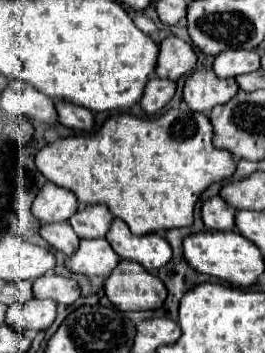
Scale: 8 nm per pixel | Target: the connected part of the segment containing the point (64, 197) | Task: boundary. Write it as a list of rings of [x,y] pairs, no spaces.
[[[46,183],[32,201],[32,215],[40,223],[68,221],[76,209],[78,201],[74,193],[64,187],[56,187],[54,183]]]

